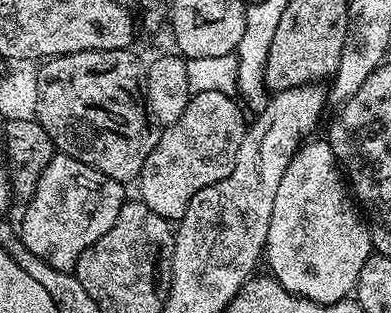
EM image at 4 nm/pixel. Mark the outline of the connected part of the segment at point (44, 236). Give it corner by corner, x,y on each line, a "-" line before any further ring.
56,153
45,165
31,202
22,208
23,224
17,227
19,239
29,253
41,257
53,269
74,272
81,253
97,237
105,237
113,229
113,221
117,221
117,213
121,213
125,202
123,191
124,184
116,179
105,177
105,173
73,157

